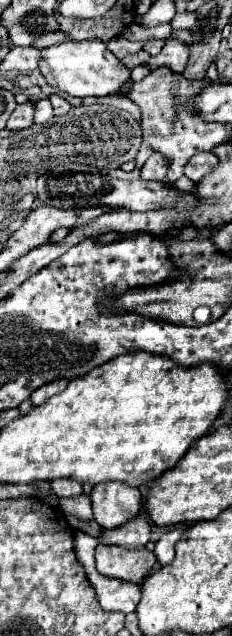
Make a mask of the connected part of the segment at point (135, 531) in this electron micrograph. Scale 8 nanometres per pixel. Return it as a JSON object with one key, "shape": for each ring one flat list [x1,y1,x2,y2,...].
{"shape":[[142,511,134,521,128,521,126,525,122,525,122,529,106,531,102,541,124,549,142,549,150,541,150,521]]}

